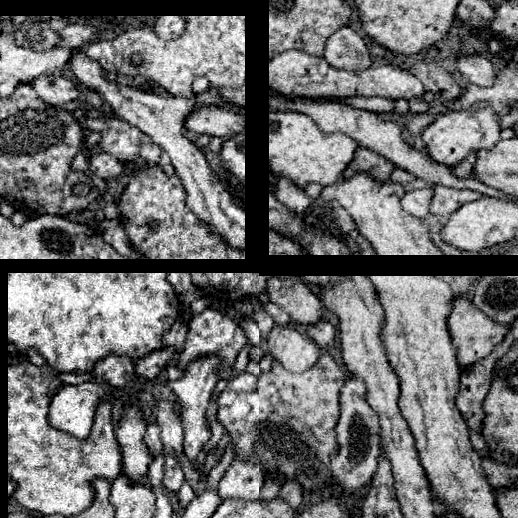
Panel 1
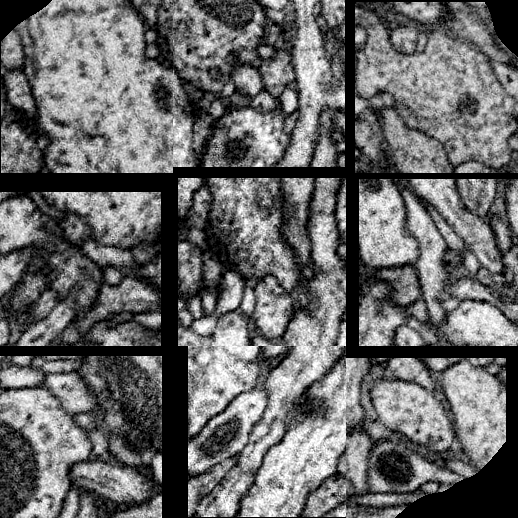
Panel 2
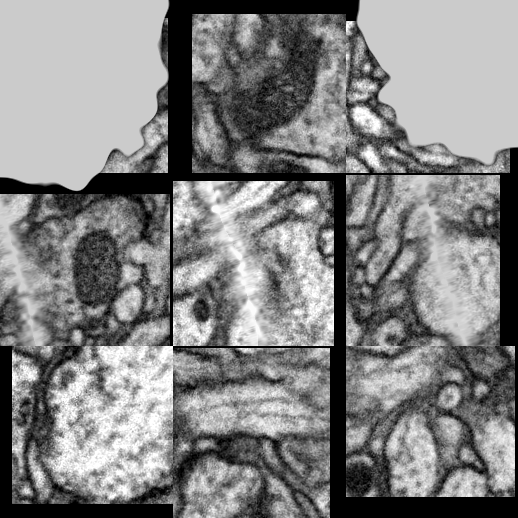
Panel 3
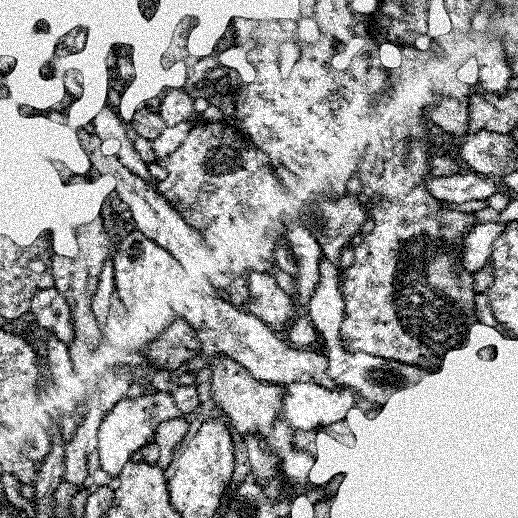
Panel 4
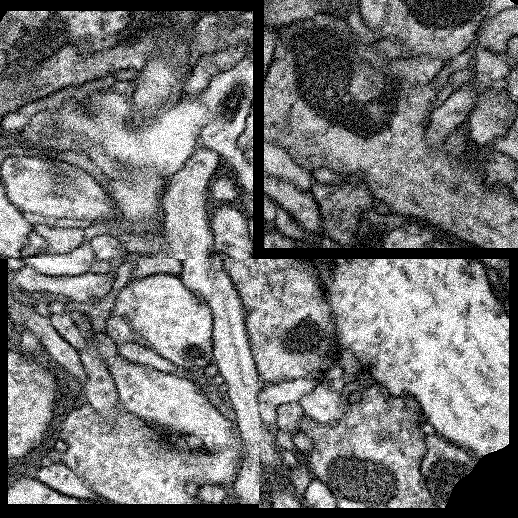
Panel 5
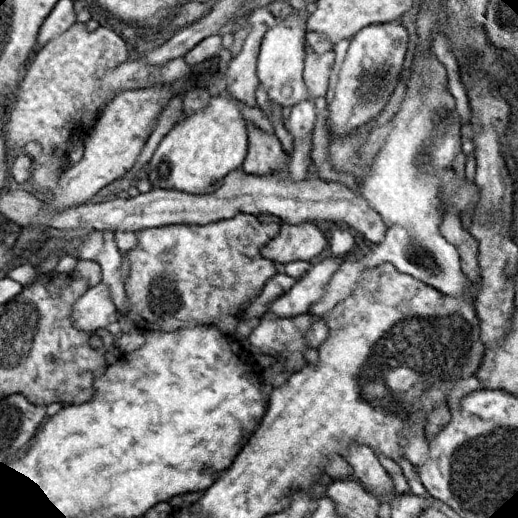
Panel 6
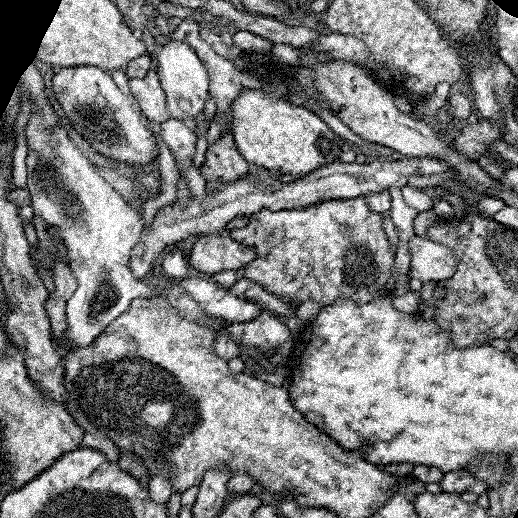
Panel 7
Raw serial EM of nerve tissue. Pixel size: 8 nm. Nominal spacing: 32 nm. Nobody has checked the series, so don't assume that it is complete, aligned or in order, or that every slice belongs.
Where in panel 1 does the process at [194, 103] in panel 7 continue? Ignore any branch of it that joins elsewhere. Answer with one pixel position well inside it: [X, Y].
[449, 140]

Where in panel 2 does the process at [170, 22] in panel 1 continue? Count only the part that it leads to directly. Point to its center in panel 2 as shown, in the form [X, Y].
[404, 38]

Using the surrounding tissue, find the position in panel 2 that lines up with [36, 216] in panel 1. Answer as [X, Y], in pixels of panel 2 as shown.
[165, 64]

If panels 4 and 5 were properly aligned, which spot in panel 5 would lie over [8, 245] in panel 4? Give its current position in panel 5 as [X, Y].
[126, 459]

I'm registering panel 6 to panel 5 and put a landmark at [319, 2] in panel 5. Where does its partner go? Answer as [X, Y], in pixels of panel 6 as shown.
[493, 350]

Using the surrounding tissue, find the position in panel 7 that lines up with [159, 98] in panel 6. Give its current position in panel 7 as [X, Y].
[308, 76]

